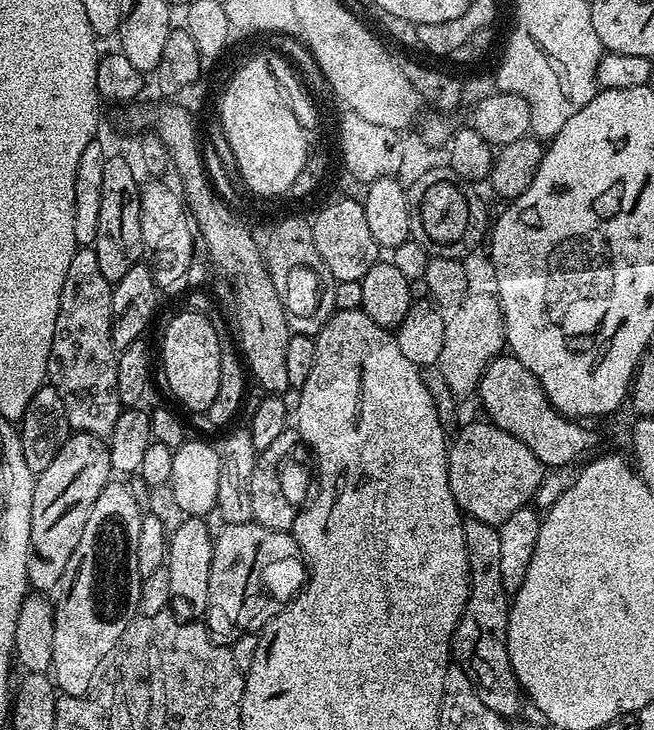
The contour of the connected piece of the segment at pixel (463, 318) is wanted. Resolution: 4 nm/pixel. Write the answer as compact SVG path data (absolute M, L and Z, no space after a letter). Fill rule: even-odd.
M467 294L462 303L445 317L444 343L436 362L440 373L457 398L463 398L477 391L486 366L503 353L505 338L504 312L499 299L482 294Z

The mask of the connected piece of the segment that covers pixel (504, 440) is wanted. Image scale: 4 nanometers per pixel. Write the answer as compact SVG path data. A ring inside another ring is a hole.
M472 422L466 425L449 443L448 477L451 493L461 511L468 517L500 527L520 508L527 507L539 490L546 469L524 442L508 432L497 431L496 442L488 438L489 423Z

